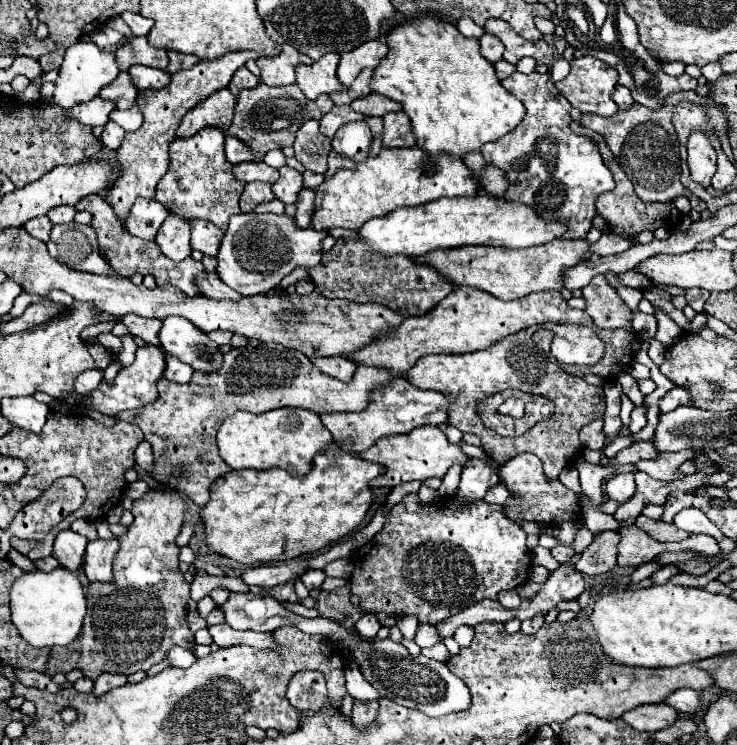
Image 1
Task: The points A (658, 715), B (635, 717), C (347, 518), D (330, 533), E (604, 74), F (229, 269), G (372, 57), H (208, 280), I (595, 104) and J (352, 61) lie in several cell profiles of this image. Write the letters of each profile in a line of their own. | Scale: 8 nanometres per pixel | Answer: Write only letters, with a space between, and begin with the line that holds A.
A B
C D
E I
F
G J
H

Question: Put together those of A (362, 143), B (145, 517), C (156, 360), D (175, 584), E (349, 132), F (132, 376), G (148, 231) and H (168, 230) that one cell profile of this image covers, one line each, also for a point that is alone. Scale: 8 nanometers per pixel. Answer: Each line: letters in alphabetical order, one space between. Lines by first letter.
A E
B D
C F
G
H

